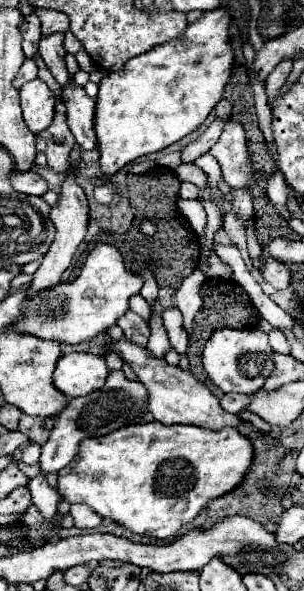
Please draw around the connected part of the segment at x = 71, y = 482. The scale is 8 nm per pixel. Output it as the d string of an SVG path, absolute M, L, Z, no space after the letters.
M159 422L131 424L103 438L85 438L75 462L59 472L57 490L67 502L89 504L103 518L111 518L135 534L167 540L177 536L181 526L189 524L209 500L227 494L245 480L253 462L253 444L237 428L205 430L197 426L165 426Z

